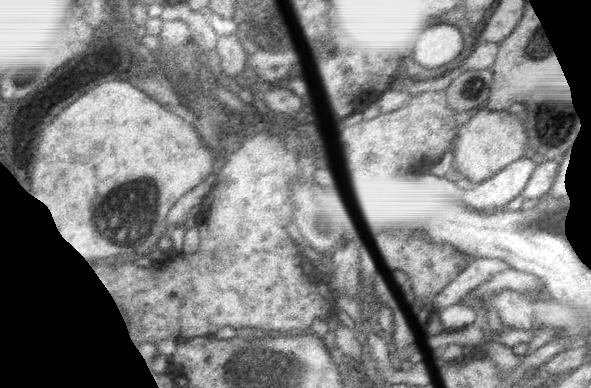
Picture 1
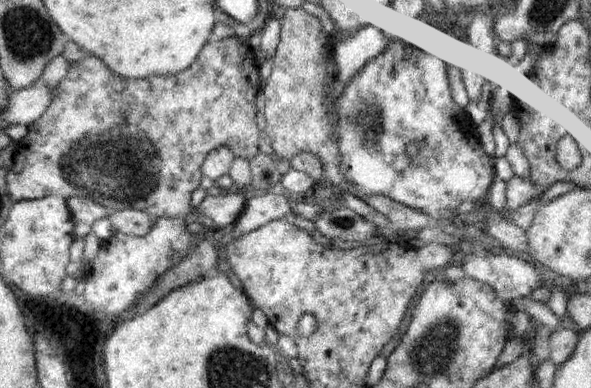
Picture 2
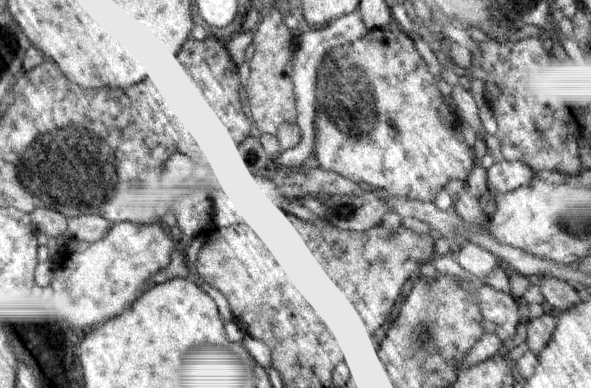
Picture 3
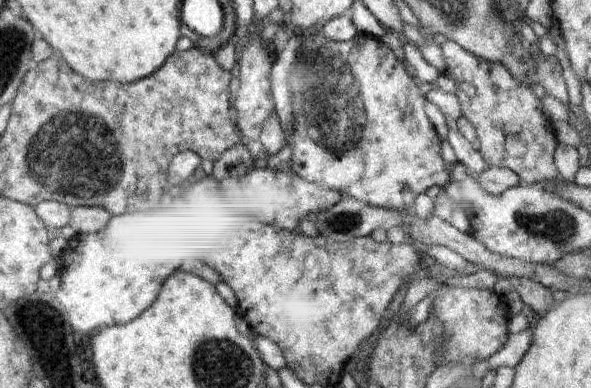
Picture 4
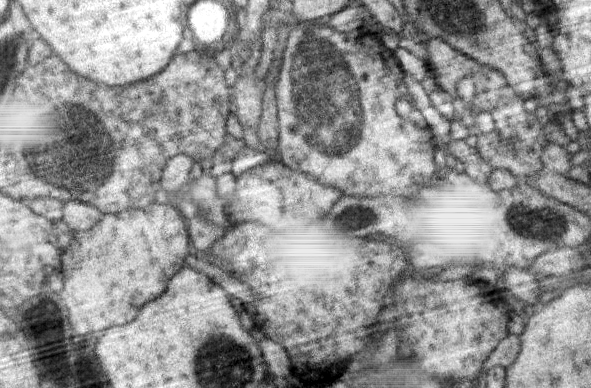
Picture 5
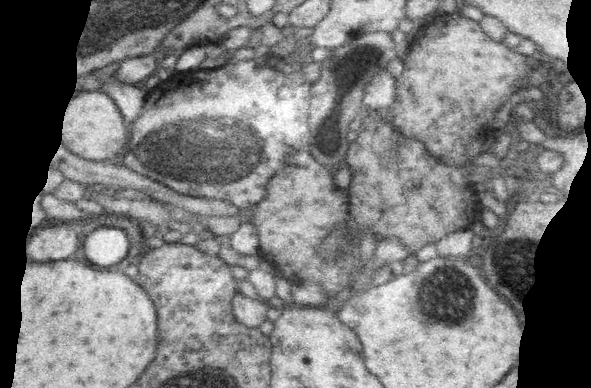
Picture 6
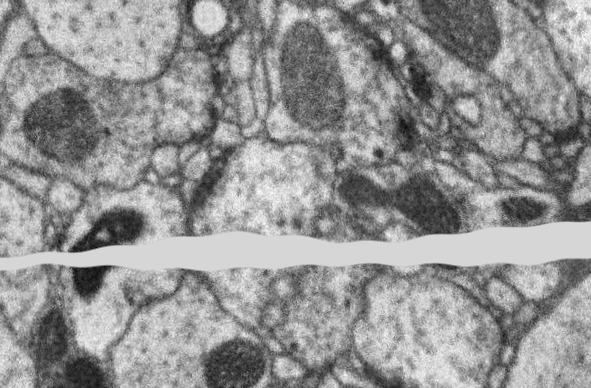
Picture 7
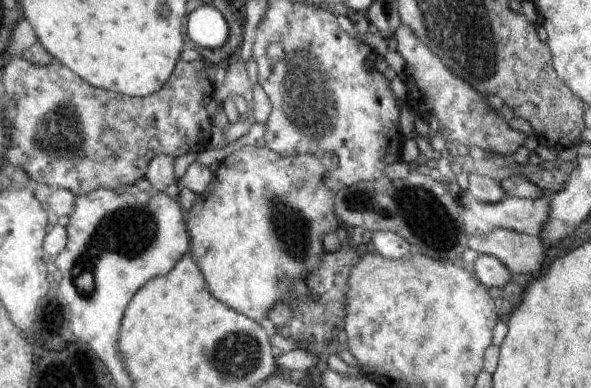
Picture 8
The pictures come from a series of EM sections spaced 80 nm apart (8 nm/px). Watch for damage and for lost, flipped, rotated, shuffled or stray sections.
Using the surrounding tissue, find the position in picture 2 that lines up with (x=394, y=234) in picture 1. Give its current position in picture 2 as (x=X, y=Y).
(x=376, y=127)

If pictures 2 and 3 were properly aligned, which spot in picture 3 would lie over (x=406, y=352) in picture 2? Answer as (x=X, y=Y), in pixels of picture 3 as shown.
(x=397, y=336)

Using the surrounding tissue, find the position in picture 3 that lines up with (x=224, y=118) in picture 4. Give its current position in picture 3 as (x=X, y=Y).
(x=237, y=109)

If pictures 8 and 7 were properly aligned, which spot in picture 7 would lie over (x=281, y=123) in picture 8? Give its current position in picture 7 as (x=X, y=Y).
(x=279, y=109)

